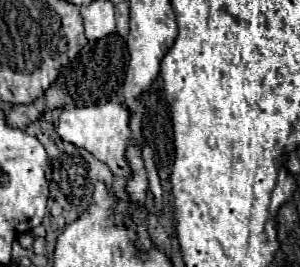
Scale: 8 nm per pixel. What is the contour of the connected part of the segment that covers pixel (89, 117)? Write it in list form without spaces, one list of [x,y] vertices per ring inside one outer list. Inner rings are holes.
[[[109,101],[105,105],[63,109],[59,115],[59,121],[55,123],[55,131],[63,141],[73,143],[75,147],[83,147],[95,159],[101,159],[101,163],[105,163],[113,171],[113,175],[119,175],[119,177],[129,175],[129,167],[123,159],[123,153],[129,141],[129,111],[121,103]]]

